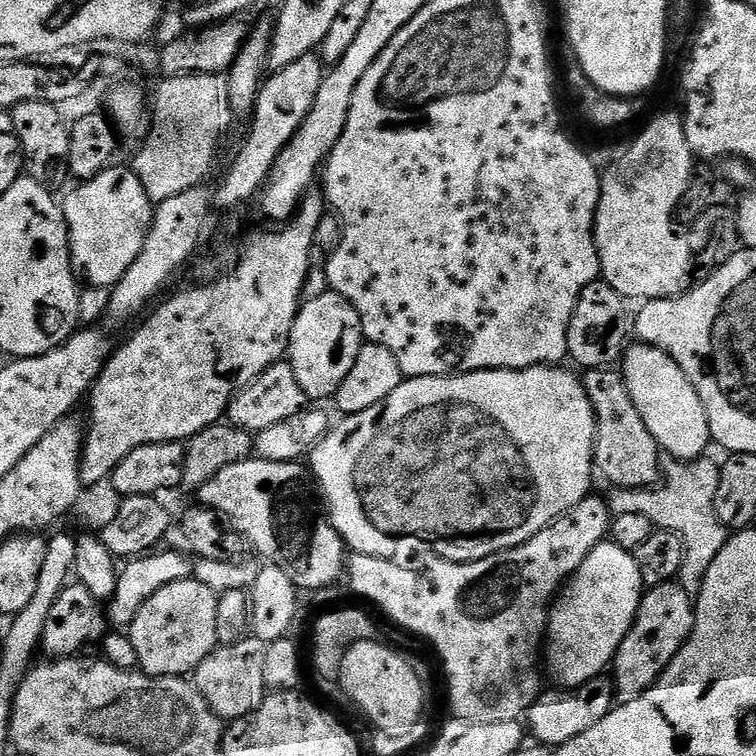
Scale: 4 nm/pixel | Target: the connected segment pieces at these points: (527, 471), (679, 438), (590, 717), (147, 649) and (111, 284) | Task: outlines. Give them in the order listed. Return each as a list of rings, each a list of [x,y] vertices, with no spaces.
[[[541,366],[541,367],[539,367],[539,368],[517,368],[517,369],[515,369],[515,370],[489,370],[489,371],[487,371],[487,372],[463,372],[463,373],[462,373],[462,375],[461,375],[461,376],[413,376],[413,377],[411,377],[411,378],[404,378],[404,379],[401,379],[401,381],[400,381],[400,385],[399,385],[399,386],[398,386],[398,390],[394,390],[394,394],[390,394],[390,395],[389,395],[389,396],[388,396],[388,397],[387,397],[387,398],[386,398],[386,399],[384,399],[384,402],[383,402],[383,404],[379,404],[379,405],[378,405],[378,406],[370,406],[370,410],[362,410],[362,411],[361,411],[361,412],[353,412],[353,413],[351,413],[351,414],[348,414],[348,415],[345,415],[345,416],[344,416],[344,417],[343,417],[343,419],[344,419],[344,421],[342,421],[342,422],[341,422],[341,424],[336,424],[336,423],[333,423],[333,424],[332,424],[332,425],[331,425],[331,427],[329,427],[329,429],[328,429],[328,433],[327,433],[327,434],[326,434],[326,435],[324,435],[324,436],[323,436],[323,437],[322,437],[322,439],[320,439],[320,440],[319,440],[319,441],[318,441],[318,442],[317,442],[317,443],[316,443],[316,447],[315,447],[315,448],[313,448],[313,449],[312,449],[312,451],[311,451],[311,453],[310,453],[310,461],[311,461],[311,460],[312,460],[312,464],[311,464],[311,463],[310,463],[310,471],[311,471],[311,473],[312,473],[312,475],[313,475],[313,477],[314,477],[314,479],[315,479],[315,481],[316,481],[316,483],[317,483],[317,485],[318,485],[318,491],[319,491],[319,493],[320,493],[320,495],[321,495],[321,497],[322,497],[322,500],[323,500],[323,503],[324,503],[324,504],[325,504],[325,505],[326,505],[326,515],[327,515],[327,517],[328,517],[328,519],[329,519],[329,520],[331,520],[331,521],[332,521],[332,524],[333,524],[333,526],[335,526],[335,527],[336,527],[336,529],[337,529],[337,530],[338,530],[338,534],[339,534],[339,535],[340,535],[340,537],[342,537],[342,539],[344,539],[344,543],[345,543],[345,545],[347,545],[347,547],[348,547],[348,548],[349,548],[349,549],[351,549],[351,551],[352,551],[352,552],[353,552],[353,553],[356,553],[356,554],[359,554],[359,555],[361,555],[361,556],[377,556],[377,557],[378,557],[378,558],[382,558],[382,559],[383,559],[383,560],[396,560],[396,559],[397,559],[397,556],[398,556],[398,554],[396,554],[396,539],[400,539],[400,540],[404,540],[404,539],[408,539],[408,540],[417,540],[417,542],[418,542],[418,543],[420,543],[420,544],[425,544],[425,546],[426,546],[426,547],[428,547],[428,548],[429,548],[429,550],[430,550],[430,551],[432,551],[432,552],[433,552],[433,554],[434,554],[434,555],[433,555],[433,557],[436,557],[436,558],[439,558],[439,559],[442,559],[442,560],[449,560],[449,561],[450,561],[450,562],[454,562],[454,563],[455,563],[455,564],[469,564],[469,563],[470,563],[470,562],[478,562],[478,561],[479,561],[479,560],[481,560],[481,559],[482,559],[482,558],[490,558],[490,557],[491,557],[491,556],[493,556],[493,555],[494,555],[494,554],[498,554],[498,553],[499,553],[499,552],[505,552],[505,551],[506,551],[506,550],[510,550],[510,549],[511,549],[511,548],[517,548],[517,547],[518,547],[518,546],[522,546],[522,545],[523,545],[523,544],[524,544],[524,543],[525,543],[525,542],[527,542],[527,540],[529,540],[529,539],[530,539],[530,538],[534,538],[534,534],[538,534],[538,533],[539,533],[539,532],[541,532],[541,531],[542,531],[542,530],[543,530],[543,529],[544,529],[544,528],[545,528],[545,527],[546,527],[546,526],[550,526],[550,525],[551,525],[551,524],[553,524],[553,523],[554,523],[554,521],[556,521],[556,520],[557,520],[557,518],[559,518],[559,516],[564,516],[564,515],[566,515],[566,513],[568,513],[568,512],[569,512],[569,511],[570,511],[570,510],[571,510],[571,509],[572,509],[572,508],[573,508],[573,507],[574,507],[574,506],[578,506],[578,502],[582,502],[582,501],[583,501],[583,500],[584,500],[584,499],[586,499],[586,498],[587,498],[587,496],[588,496],[588,495],[589,495],[589,494],[590,494],[590,493],[591,493],[591,492],[592,492],[592,491],[593,491],[593,488],[592,488],[592,476],[593,476],[593,477],[594,477],[594,453],[595,453],[595,451],[596,451],[596,415],[595,415],[595,414],[594,414],[594,410],[593,410],[593,409],[592,409],[592,403],[591,403],[591,402],[590,402],[590,398],[589,398],[589,397],[588,397],[588,395],[587,395],[587,394],[586,394],[586,390],[585,390],[585,389],[584,389],[584,385],[583,385],[583,383],[582,383],[582,380],[581,380],[581,377],[580,377],[580,376],[579,376],[579,375],[577,375],[577,376],[575,376],[575,374],[574,374],[574,373],[572,373],[572,372],[567,372],[567,370],[566,370],[566,369],[564,369],[564,366]]]
[[[643,342],[629,343],[622,357],[622,375],[626,390],[630,390],[630,398],[634,398],[634,406],[638,406],[638,414],[642,414],[642,422],[646,422],[646,430],[654,434],[658,446],[665,453],[672,455],[676,462],[691,462],[701,459],[713,443],[712,431],[706,418],[706,410],[702,406],[702,398],[698,398],[698,390],[686,378],[682,366],[670,358],[662,350],[652,344]]]
[[[601,674],[577,688],[556,690],[560,692],[541,691],[540,697],[526,713],[526,728],[531,739],[555,750],[570,742],[570,738],[578,738],[578,734],[586,734],[586,730],[598,726],[598,722],[602,722],[602,718],[606,718],[618,703],[615,683],[606,677]]]
[[[195,578],[170,582],[170,586],[162,586],[158,594],[154,594],[138,610],[138,614],[132,619],[132,623],[126,629],[126,635],[130,642],[134,642],[134,651],[138,654],[138,668],[145,676],[179,676],[187,677],[195,673],[196,667],[215,650],[216,642],[218,602],[217,592],[210,586],[203,585]]]
[[[108,166],[92,180],[77,183],[77,188],[62,200],[68,223],[72,271],[90,288],[115,288],[122,274],[126,274],[126,270],[134,266],[138,254],[142,254],[146,234],[152,229],[154,202],[146,194],[142,182],[131,167],[114,167]]]

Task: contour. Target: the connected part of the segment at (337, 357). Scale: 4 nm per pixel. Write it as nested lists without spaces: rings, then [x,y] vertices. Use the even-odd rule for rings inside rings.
[[[329,290],[301,303],[300,312],[290,330],[286,360],[309,401],[320,402],[316,400],[335,397],[338,386],[342,386],[346,374],[350,374],[354,366],[354,358],[358,358],[361,343],[360,315],[350,302],[346,302],[346,298]]]

